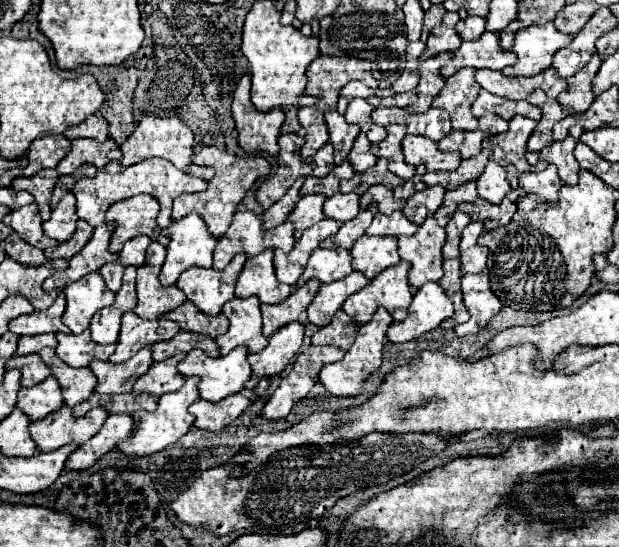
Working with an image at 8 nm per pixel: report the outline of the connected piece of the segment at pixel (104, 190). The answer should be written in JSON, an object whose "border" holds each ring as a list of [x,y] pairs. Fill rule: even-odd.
{"border":[[[149,158],[143,160],[139,164],[133,164],[129,168],[125,168],[119,174],[109,174],[109,172],[99,172],[95,178],[81,178],[75,186],[73,186],[73,194],[77,198],[77,216],[85,222],[89,222],[91,226],[101,226],[105,220],[105,212],[111,204],[131,198],[135,194],[149,194],[153,198],[157,198],[157,202],[161,204],[161,212],[159,212],[159,220],[157,224],[161,228],[167,228],[171,222],[171,202],[173,198],[187,194],[187,192],[203,192],[207,188],[207,182],[195,176],[189,176],[181,170],[177,170],[173,164],[169,164],[167,160],[161,158]]]}

